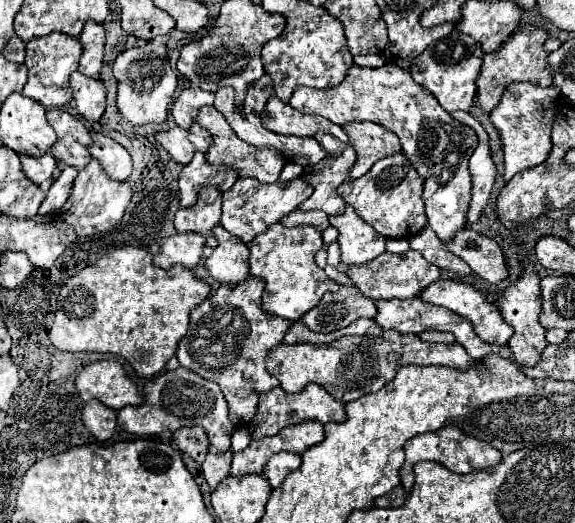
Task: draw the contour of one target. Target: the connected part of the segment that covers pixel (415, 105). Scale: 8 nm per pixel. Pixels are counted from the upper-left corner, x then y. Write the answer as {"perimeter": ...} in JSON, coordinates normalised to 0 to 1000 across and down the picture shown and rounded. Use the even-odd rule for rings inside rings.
{"perimeter":[[[671,120],[654,132],[616,124],[588,166],[567,166],[567,174],[518,166],[504,185],[504,205],[522,216],[567,224],[588,239],[647,231],[685,250],[696,266],[699,293],[713,304],[727,335],[734,335],[741,350],[758,342],[758,354],[737,358],[744,434],[751,434],[769,461],[779,461],[810,430],[810,400],[821,361],[814,304],[831,277],[831,258],[824,258],[824,250],[807,235],[786,228],[786,220],[776,216],[755,189],[755,182],[717,151],[710,132],[685,120]]]}

